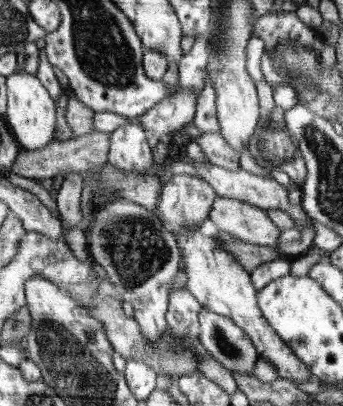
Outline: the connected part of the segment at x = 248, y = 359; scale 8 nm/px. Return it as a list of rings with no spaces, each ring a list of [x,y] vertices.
[[[205,308],[199,311],[198,321],[201,343],[211,356],[231,371],[253,374],[253,367],[260,357],[243,328],[227,316]]]

